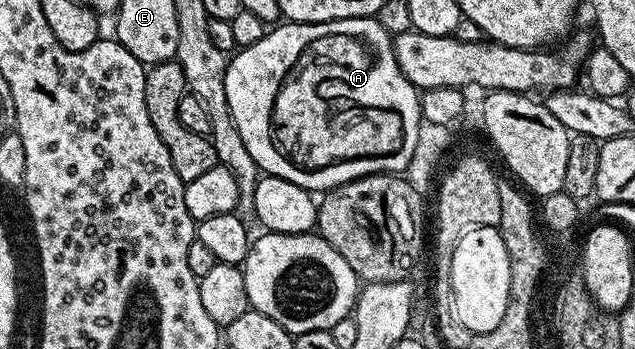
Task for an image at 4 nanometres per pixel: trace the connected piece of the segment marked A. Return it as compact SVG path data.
M355 17L326 23L285 21L266 30L255 45L240 48L226 62L231 117L239 125L239 137L243 137L247 153L255 157L264 174L283 177L310 193L324 193L368 175L396 175L409 166L419 141L421 97L418 88L403 77L393 48L394 36L379 20Z

